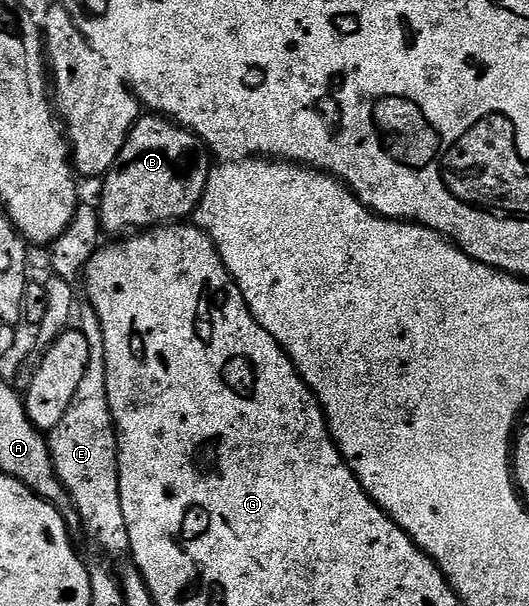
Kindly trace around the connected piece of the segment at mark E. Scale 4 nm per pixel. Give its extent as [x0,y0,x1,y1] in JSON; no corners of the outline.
[48,360,130,555]

